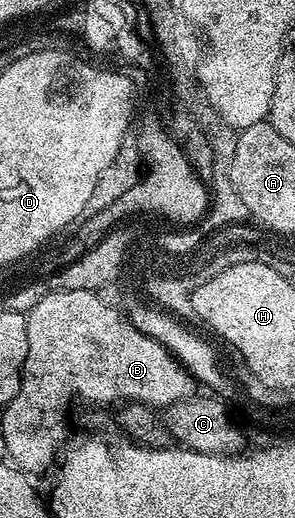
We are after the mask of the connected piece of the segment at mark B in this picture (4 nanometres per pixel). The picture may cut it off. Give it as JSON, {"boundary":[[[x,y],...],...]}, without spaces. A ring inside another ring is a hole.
{"boundary":[[[56,291],[44,295],[44,299],[40,299],[40,303],[36,303],[36,307],[32,307],[29,313],[25,314],[26,326],[28,327],[28,355],[32,359],[37,357],[48,357],[52,359],[54,370],[63,368],[72,368],[72,370],[80,373],[91,372],[100,379],[108,380],[114,384],[114,389],[122,397],[127,397],[125,400],[130,403],[137,403],[139,405],[149,405],[151,407],[165,407],[172,404],[173,401],[182,401],[184,398],[191,396],[195,392],[194,385],[196,386],[195,378],[192,376],[189,369],[174,356],[173,353],[162,346],[156,339],[152,339],[148,335],[144,335],[130,322],[129,316],[121,308],[113,309],[106,307],[100,300],[97,299],[96,293],[89,293],[88,291]]]}

